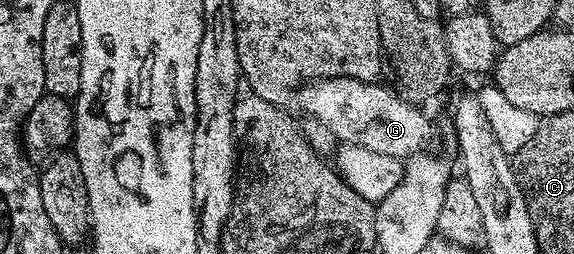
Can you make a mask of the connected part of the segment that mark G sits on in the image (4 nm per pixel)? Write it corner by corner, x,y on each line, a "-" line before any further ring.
331,76
329,78
323,78
322,80
311,80
301,85
299,91
296,93
297,100
301,103
301,108
309,116
314,116
315,119
321,120
321,124
330,132
333,136
338,136
338,141
341,144
358,144
363,146
367,150
375,150
375,154
387,154
388,156
395,156
398,158
408,158
410,156
416,156
418,154
424,153
425,148
433,140
433,124
428,120
427,117
421,113
422,109
416,104
411,104
409,101
404,100
400,94
398,94
392,87
384,88
384,83
374,82
372,80
356,80
350,76

